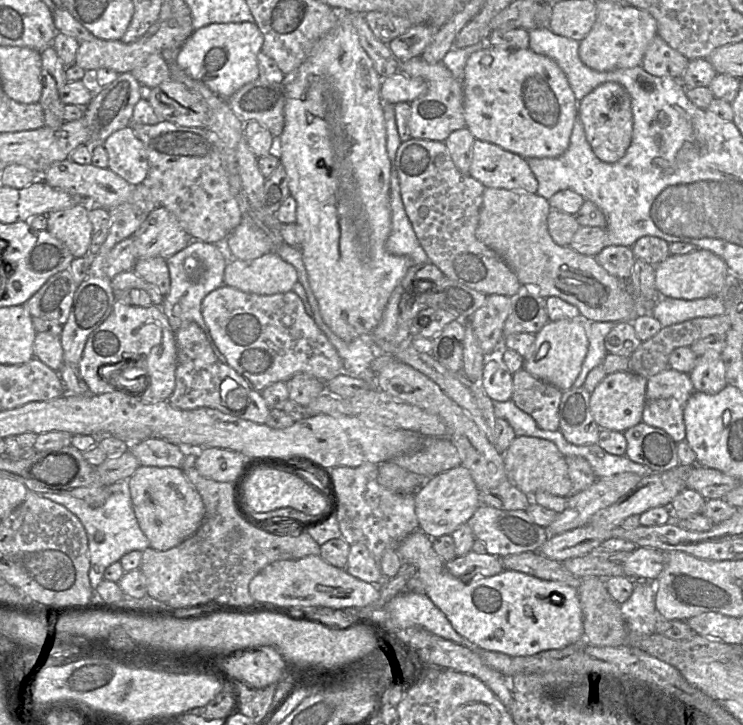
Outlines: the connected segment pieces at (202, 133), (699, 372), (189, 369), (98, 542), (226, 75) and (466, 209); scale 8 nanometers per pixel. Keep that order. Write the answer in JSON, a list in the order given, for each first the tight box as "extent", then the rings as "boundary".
[{"extent":[130,121,242,243],"boundary":[[[161,121],[156,125],[132,123],[130,126],[146,148],[149,172],[142,184],[150,189],[155,201],[176,218],[192,239],[207,243],[225,242],[241,223],[242,212],[222,166],[215,134],[206,128],[185,127],[168,121]]]},{"extent":[689,351,727,394],"boundary":[[[709,351],[698,357],[689,377],[696,391],[708,394],[720,392],[727,385],[721,354]]]},{"extent":[169,322,270,424],"boundary":[[[194,322],[175,332],[177,348],[176,385],[169,398],[180,410],[212,408],[222,413],[265,424],[270,413],[262,394],[250,387],[248,381],[233,368],[222,364],[209,345],[203,330]]]},{"extent":[39,480,150,591],"boundary":[[[121,480],[106,486],[108,498],[98,508],[91,508],[83,500],[68,495],[52,493],[39,494],[40,497],[49,499],[63,505],[73,513],[85,528],[89,548],[89,581],[95,591],[104,580],[104,572],[112,563],[118,562],[121,557],[131,551],[144,551],[150,547],[149,540],[144,535],[137,522],[130,495],[128,480]]]},{"extent":[174,22,263,100],"boundary":[[[255,22],[212,23],[193,32],[175,54],[174,62],[191,78],[202,81],[214,94],[227,100],[245,84],[259,78],[257,55],[262,45],[263,35]]]},{"extent":[395,138,521,296],"boundary":[[[414,138],[401,142],[395,167],[405,212],[430,262],[448,279],[487,296],[515,295],[521,287],[515,273],[495,251],[475,236],[486,188],[455,167],[444,142]]]}]

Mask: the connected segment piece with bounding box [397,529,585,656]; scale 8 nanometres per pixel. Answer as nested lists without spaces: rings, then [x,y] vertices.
[[[416,529],[408,534],[398,545],[397,552],[402,558],[403,562],[408,562],[415,566],[416,570],[418,571],[418,577],[423,582],[423,593],[425,593],[430,600],[446,615],[454,630],[484,650],[499,652],[509,656],[530,656],[546,650],[561,649],[585,639],[580,597],[578,589],[574,587],[558,581],[541,580],[529,574],[515,570],[503,570],[502,572],[491,576],[473,577],[473,579],[470,581],[464,582],[459,578],[454,577],[446,570],[445,562],[432,547],[432,539],[420,529]]]

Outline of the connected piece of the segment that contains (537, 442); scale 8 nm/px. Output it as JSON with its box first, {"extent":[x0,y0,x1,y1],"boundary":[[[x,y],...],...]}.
{"extent":[503,436,571,497],"boundary":[[[516,436],[503,453],[503,460],[507,480],[528,496],[533,496],[536,492],[563,497],[571,494],[566,456],[553,442],[538,437]]]}

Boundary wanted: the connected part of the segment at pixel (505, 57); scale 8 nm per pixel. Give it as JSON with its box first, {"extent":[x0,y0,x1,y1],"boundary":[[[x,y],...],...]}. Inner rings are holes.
{"extent":[462,46,578,159],"boundary":[[[487,46],[469,56],[462,82],[466,128],[475,139],[495,144],[524,159],[555,158],[567,149],[577,117],[578,101],[566,75],[552,59],[537,54],[530,48],[506,50]]]}

